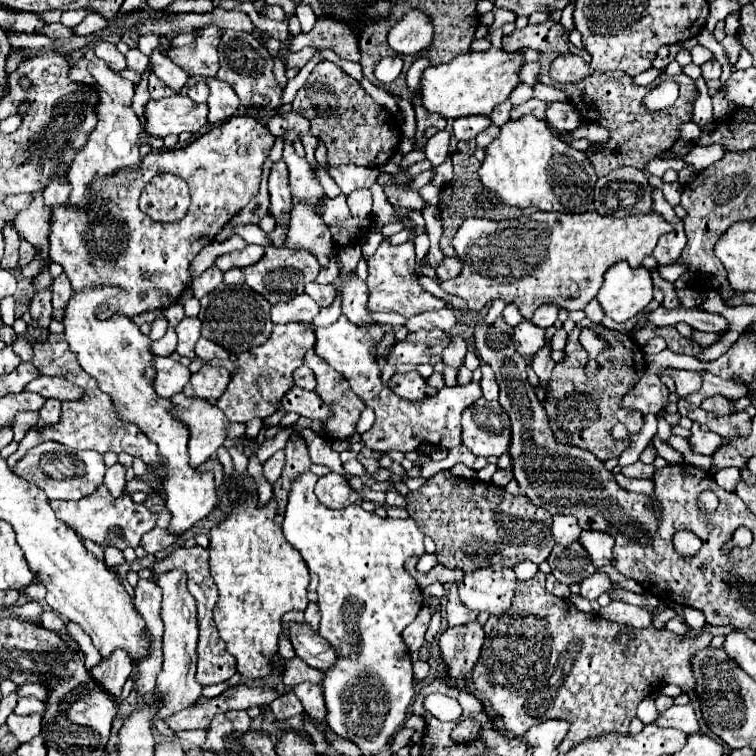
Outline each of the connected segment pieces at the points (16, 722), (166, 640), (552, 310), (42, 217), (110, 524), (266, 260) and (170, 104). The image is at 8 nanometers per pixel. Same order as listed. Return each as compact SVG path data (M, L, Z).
M11 714L5 724L19 742L29 742L33 736L41 732L41 714L33 714L33 716Z
M169 570L161 578L157 578L159 588L163 590L163 606L161 618L165 624L163 634L163 670L157 676L157 694L161 696L161 710L157 718L167 720L173 712L179 712L201 698L201 684L195 680L195 664L197 664L197 608L193 596L187 592L187 576L183 570Z
M543 304L541 308L537 308L537 312L533 312L533 316L529 320L533 324L537 324L539 328L549 328L557 320L557 310L559 310L559 306L555 306L555 304Z
M43 192L33 194L33 202L21 210L15 218L15 228L21 238L29 240L39 252L41 258L49 260L49 214L45 212L45 202L43 202Z
M103 484L101 488L97 488L97 492L81 500L53 500L49 504L55 510L57 518L65 522L67 528L73 528L77 536L99 544L103 550L109 546L115 546L119 550L137 548L141 536L155 526L155 516L143 504L135 504L127 494L113 498L109 496L109 490Z
M271 246L265 250L265 256L257 264L245 266L243 274L245 274L245 282L255 292L263 294L271 304L275 304L275 302L289 302L291 298L301 294L303 286L317 278L319 264L317 264L317 258L309 252L293 252L287 246L281 246L281 248Z
M167 96L149 100L145 106L147 132L155 136L199 132L207 124L207 104L197 104L189 96Z

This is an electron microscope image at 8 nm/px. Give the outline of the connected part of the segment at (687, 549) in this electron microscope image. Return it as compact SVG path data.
M683 530L683 532L677 532L675 534L675 546L677 546L677 552L679 554L693 556L701 548L701 538L695 532Z

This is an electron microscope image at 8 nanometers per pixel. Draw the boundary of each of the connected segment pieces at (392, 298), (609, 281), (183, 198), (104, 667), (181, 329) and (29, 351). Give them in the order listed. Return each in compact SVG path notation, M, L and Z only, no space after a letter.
M383 240L379 244L379 248L375 250L375 254L367 260L367 264L369 264L369 276L367 276L369 310L379 310L379 312L393 310L393 312L401 314L403 318L411 318L421 312L433 312L433 310L441 310L447 306L447 302L443 298L437 298L437 296L425 292L421 288L421 284L417 282L417 274L413 272L413 270L417 270L415 246L411 242L391 246L387 240Z
M625 262L613 264L605 272L605 282L597 292L605 314L615 322L627 322L653 300L653 282L647 268L631 268Z
M157 174L143 189L139 207L153 220L177 222L189 208L189 188L179 176Z
M117 648L117 652L111 652L109 658L101 658L101 662L95 664L91 670L93 678L115 698L119 698L121 688L131 672L133 672L133 662L129 660L129 654L121 648Z
M183 318L177 326L175 326L175 332L177 332L177 354L181 356L187 356L187 358L195 358L195 342L199 340L201 336L201 322L199 318Z
M15 340L13 352L15 352L19 358L23 358L23 362L33 358L33 348L31 348L31 344L29 344L27 340Z

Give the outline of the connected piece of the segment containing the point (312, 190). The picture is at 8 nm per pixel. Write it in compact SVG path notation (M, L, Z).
M285 142L283 160L287 162L287 168L289 168L291 200L293 200L293 202L305 200L305 202L317 204L319 198L323 196L323 188L321 188L319 182L315 180L311 168L309 168L309 164L307 164L307 160L305 160L305 158L299 158L289 142Z

